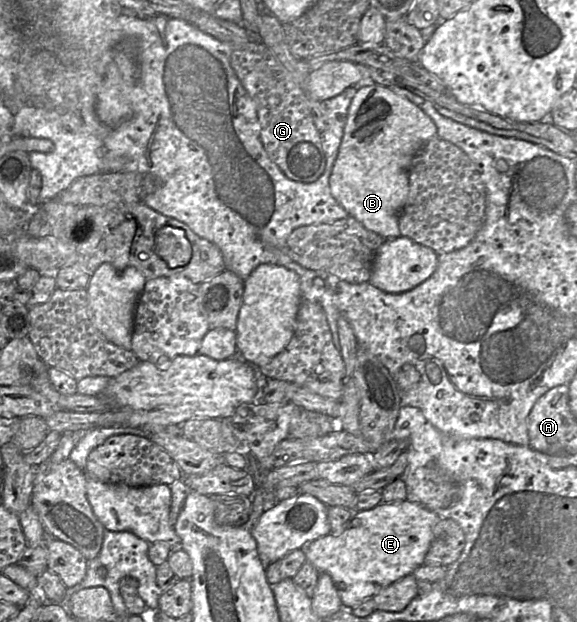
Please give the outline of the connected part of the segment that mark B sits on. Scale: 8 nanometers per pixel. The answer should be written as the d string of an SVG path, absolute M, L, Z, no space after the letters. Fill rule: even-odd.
M372 84L358 89L330 176L333 197L368 230L385 240L398 238L398 217L408 197L414 158L424 144L436 137L437 128L430 117L389 87Z

